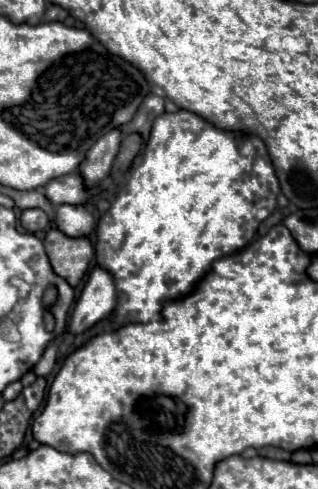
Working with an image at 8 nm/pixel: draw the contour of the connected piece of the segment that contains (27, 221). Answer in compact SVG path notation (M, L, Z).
M24 209L22 217L20 217L20 225L26 231L36 233L36 231L42 231L48 227L48 217L42 209Z

